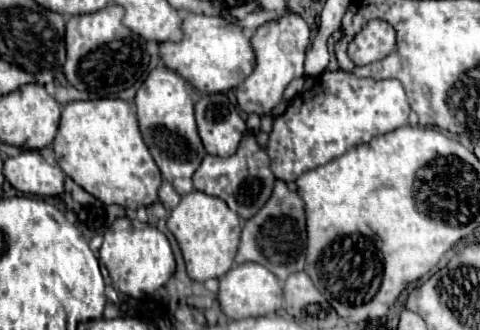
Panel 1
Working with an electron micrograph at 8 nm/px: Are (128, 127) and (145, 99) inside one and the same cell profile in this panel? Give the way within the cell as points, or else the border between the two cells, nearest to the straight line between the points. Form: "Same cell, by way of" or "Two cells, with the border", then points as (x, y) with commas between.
Two cells, with the border (136, 96), (136, 115), (140, 131), (154, 161), (162, 172), (163, 180)

